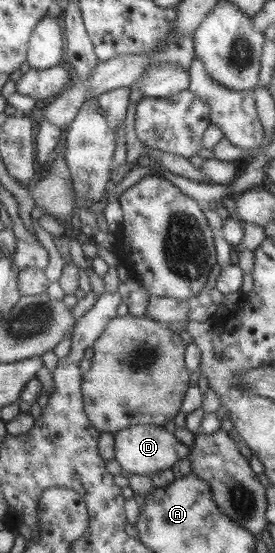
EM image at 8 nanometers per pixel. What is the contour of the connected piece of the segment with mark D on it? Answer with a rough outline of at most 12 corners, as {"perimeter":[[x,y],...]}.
{"perimeter":[[167,426],[114,433],[122,471],[150,476],[185,459],[189,447]]}

